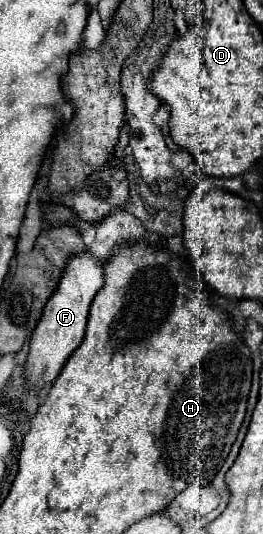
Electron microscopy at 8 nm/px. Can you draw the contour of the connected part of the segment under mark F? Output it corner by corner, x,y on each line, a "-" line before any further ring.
84,250
82,254
72,254
68,258
62,270
62,278
54,290
54,296
50,296
50,302
46,302
42,318
38,320
38,326
34,328
34,334
30,338
30,354
26,360
28,386
44,388
58,376
68,356
80,346
84,338
90,302
94,300
94,296
102,286
104,286
104,266
90,250

